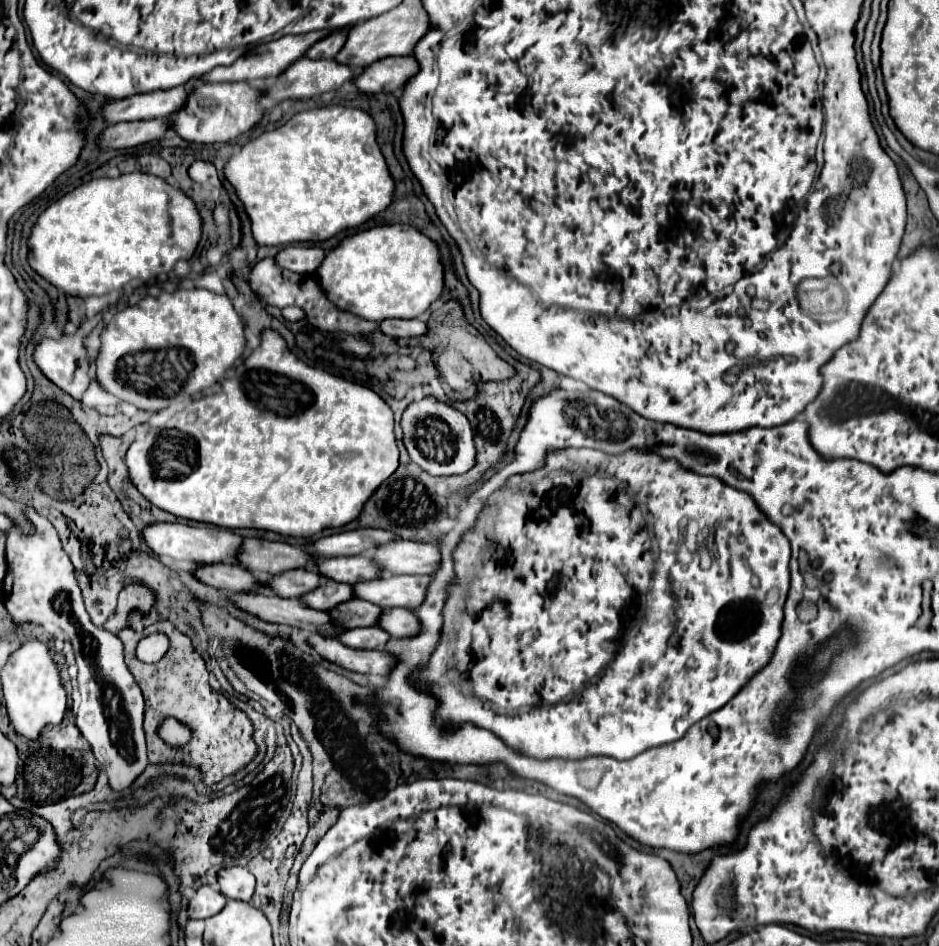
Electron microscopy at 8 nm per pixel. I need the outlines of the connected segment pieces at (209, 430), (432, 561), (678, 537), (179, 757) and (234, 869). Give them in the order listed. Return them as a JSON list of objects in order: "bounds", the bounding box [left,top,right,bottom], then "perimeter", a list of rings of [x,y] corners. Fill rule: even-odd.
[{"bounds":[127,330,399,538],"perimeter":[[[265,330],[261,336],[259,348],[243,364],[233,368],[233,374],[227,380],[223,380],[223,388],[219,394],[211,394],[211,396],[205,396],[205,398],[189,404],[185,410],[181,410],[179,414],[175,414],[171,418],[167,428],[149,430],[147,438],[133,442],[127,452],[127,468],[131,470],[131,480],[135,482],[137,490],[153,506],[157,506],[165,512],[171,512],[179,518],[215,524],[219,528],[259,528],[259,530],[277,532],[281,536],[307,538],[307,536],[313,536],[327,528],[341,528],[341,526],[353,522],[361,514],[367,498],[371,498],[377,492],[377,488],[397,470],[399,448],[395,442],[393,424],[395,424],[393,410],[371,388],[347,382],[343,378],[331,376],[317,368],[309,368],[305,362],[301,362],[295,354],[291,354],[287,350],[285,340],[277,332]]]},{"bounds":[373,538,441,574],"perimeter":[[[399,538],[379,546],[373,558],[389,574],[433,574],[441,562],[441,552],[437,546]]]},{"bounds":[413,450,791,760],"perimeter":[[[561,450],[559,454],[551,454],[547,458],[545,466],[539,470],[525,474],[516,474],[511,478],[509,486],[495,492],[491,496],[491,502],[485,506],[485,510],[478,516],[473,529],[470,529],[461,541],[461,546],[455,550],[455,572],[457,582],[449,587],[447,596],[447,606],[445,606],[445,626],[443,626],[443,650],[435,650],[437,658],[447,658],[447,666],[455,662],[455,670],[459,670],[459,682],[451,682],[455,690],[453,696],[447,696],[447,686],[439,680],[439,674],[435,674],[435,666],[431,668],[419,668],[413,674],[413,680],[421,684],[425,690],[431,690],[433,694],[439,694],[439,722],[443,726],[449,726],[451,722],[457,726],[459,722],[475,722],[479,728],[487,728],[497,736],[503,736],[503,740],[509,746],[515,746],[523,750],[525,754],[531,754],[535,758],[585,758],[585,756],[611,756],[615,760],[629,760],[647,748],[661,746],[675,742],[683,738],[683,734],[701,718],[707,714],[719,710],[725,706],[763,666],[769,664],[777,640],[781,636],[781,622],[783,622],[783,604],[787,598],[789,590],[789,558],[791,558],[791,548],[787,538],[783,538],[783,532],[767,522],[759,510],[755,510],[755,502],[747,498],[747,494],[739,494],[739,490],[731,490],[731,486],[723,486],[717,478],[703,478],[699,474],[687,474],[687,470],[679,470],[675,462],[659,462],[655,454],[647,454],[647,450],[639,450],[639,454],[619,454],[619,456],[609,456],[609,454],[599,454],[597,450]],[[637,500],[647,506],[649,516],[653,520],[653,534],[659,546],[670,551],[671,554],[663,557],[659,556],[659,571],[653,574],[656,587],[660,589],[660,578],[670,578],[668,585],[668,601],[664,606],[657,604],[654,597],[645,600],[645,617],[641,624],[641,632],[633,638],[627,640],[627,644],[621,644],[625,630],[629,628],[631,620],[631,606],[639,606],[639,598],[645,596],[649,582],[651,582],[651,572],[653,572],[653,556],[649,556],[649,530],[645,526],[645,516],[639,512]],[[695,520],[701,528],[705,526],[715,526],[715,544],[719,544],[717,554],[713,556],[713,564],[709,570],[701,570],[699,566],[699,556],[695,552],[689,552],[685,546],[685,528],[687,524]],[[671,568],[673,572],[689,572],[689,590],[673,590],[671,581]],[[427,680],[433,682],[433,686],[427,686]]]},{"bounds":[121,624,257,788],"perimeter":[[[169,624],[167,630],[169,628],[171,628],[171,638],[169,638],[171,646],[165,652],[165,656],[155,664],[139,662],[135,656],[139,632],[135,632],[135,636],[121,636],[127,668],[131,670],[145,698],[145,738],[149,746],[149,762],[197,764],[205,774],[205,784],[211,788],[223,776],[239,772],[241,768],[245,768],[245,764],[253,760],[257,752],[257,746],[251,740],[253,726],[249,718],[241,710],[231,706],[231,702],[223,694],[211,690],[207,682],[209,672],[205,668],[203,658],[193,650],[191,640],[183,636],[173,624]],[[169,716],[191,728],[191,740],[185,746],[175,746],[175,748],[171,746],[171,754],[165,754],[165,746],[157,736],[157,726]]]},{"bounds":[219,866,255,902],"perimeter":[[[231,866],[221,868],[219,874],[219,888],[225,898],[249,902],[255,890],[255,876],[245,866]]]}]

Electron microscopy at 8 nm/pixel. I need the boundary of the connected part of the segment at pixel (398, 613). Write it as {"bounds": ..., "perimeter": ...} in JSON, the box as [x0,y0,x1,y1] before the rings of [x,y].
{"bounds":[379,610,421,638],"perimeter":[[[387,610],[383,614],[383,622],[379,622],[383,630],[387,630],[393,638],[411,638],[421,632],[421,620],[409,610]]]}

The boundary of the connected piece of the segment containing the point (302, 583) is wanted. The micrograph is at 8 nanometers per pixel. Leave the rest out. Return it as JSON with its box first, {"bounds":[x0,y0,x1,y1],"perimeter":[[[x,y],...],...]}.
{"bounds":[267,570,321,598],"perimeter":[[[291,570],[281,578],[267,578],[267,588],[277,590],[283,598],[303,598],[321,586],[321,578],[317,570]]]}

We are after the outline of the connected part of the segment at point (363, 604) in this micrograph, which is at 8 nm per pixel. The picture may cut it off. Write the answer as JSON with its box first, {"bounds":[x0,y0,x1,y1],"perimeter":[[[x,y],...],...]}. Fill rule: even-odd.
{"bounds":[331,598,381,630],"perimeter":[[[355,598],[355,602],[343,602],[343,606],[331,610],[331,616],[335,618],[335,626],[349,630],[357,626],[377,626],[381,612],[381,606]]]}

